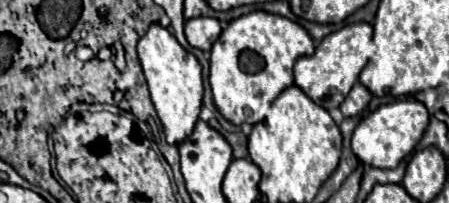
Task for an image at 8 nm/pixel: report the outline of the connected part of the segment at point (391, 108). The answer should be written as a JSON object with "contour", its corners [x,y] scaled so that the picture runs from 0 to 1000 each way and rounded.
{"contour":[[[935,498],[864,507],[842,527],[802,596],[802,616],[784,665],[784,744],[806,803],[846,833],[878,833],[904,764],[922,744],[949,626],[953,626],[953,537]]]}

